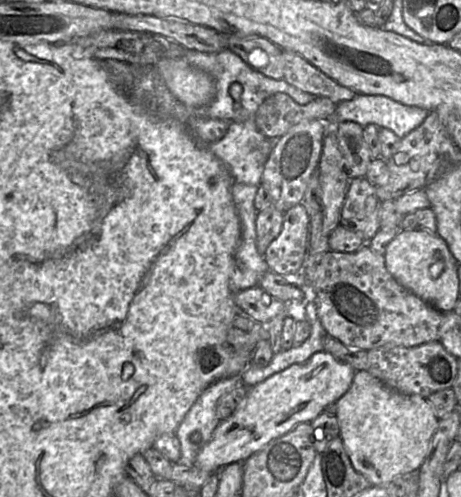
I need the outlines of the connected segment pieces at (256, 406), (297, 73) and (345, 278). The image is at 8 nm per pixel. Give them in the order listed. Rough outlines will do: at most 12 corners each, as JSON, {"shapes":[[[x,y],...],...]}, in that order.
{"shapes":[[[327,351],[254,386],[194,465],[244,463],[350,388]],[[285,50],[283,79],[336,104],[357,93]],[[367,243],[326,252],[312,298],[348,347],[439,340],[443,313]]]}

